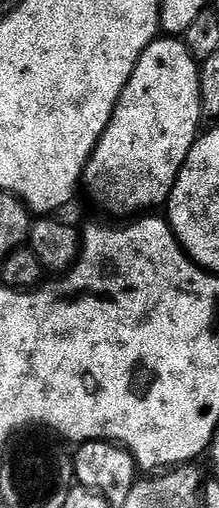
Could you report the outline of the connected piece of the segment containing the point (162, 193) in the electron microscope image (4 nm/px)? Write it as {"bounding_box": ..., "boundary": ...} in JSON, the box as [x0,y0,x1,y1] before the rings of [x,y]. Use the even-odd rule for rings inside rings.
{"bounding_box":[82,38,203,214],"boundary":[[[154,38],[151,43],[147,46],[147,50],[143,50],[143,54],[139,58],[139,62],[135,66],[135,70],[131,74],[131,78],[127,82],[127,86],[123,90],[123,94],[119,98],[119,102],[116,103],[116,108],[112,112],[112,118],[111,122],[108,123],[107,130],[103,132],[103,134],[100,136],[99,142],[96,144],[96,149],[93,151],[92,158],[88,161],[88,163],[85,165],[84,174],[82,176],[82,183],[85,187],[96,197],[96,202],[105,210],[109,212],[133,212],[129,214],[135,214],[138,212],[145,212],[148,210],[157,210],[157,207],[164,205],[166,201],[168,201],[169,195],[171,194],[171,190],[175,186],[175,182],[177,181],[177,176],[181,173],[181,167],[185,164],[185,159],[187,158],[187,154],[192,150],[193,143],[196,142],[198,135],[199,135],[199,129],[197,127],[201,124],[201,112],[203,113],[203,85],[201,82],[201,70],[199,67],[199,61],[194,56],[194,53],[191,51],[191,48],[189,44],[186,43],[184,39],[181,38]]]}

